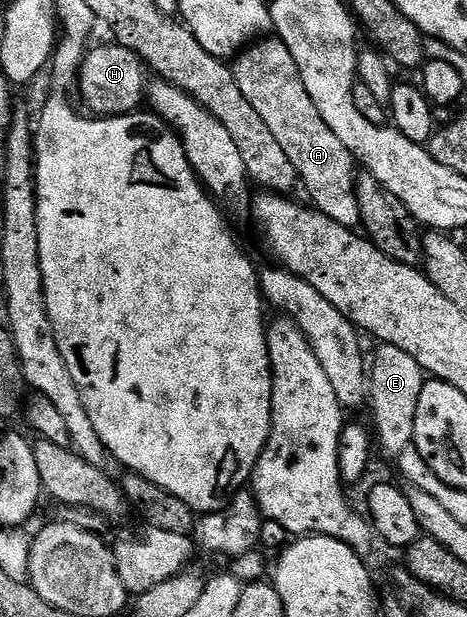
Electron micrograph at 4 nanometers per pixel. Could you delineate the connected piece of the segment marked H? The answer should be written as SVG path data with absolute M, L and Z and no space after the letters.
M107 41L104 47L93 47L84 54L77 76L78 102L87 106L86 114L91 117L110 117L138 112L142 108L139 106L144 106L149 86L149 71L143 60L137 57L137 53L114 41Z

